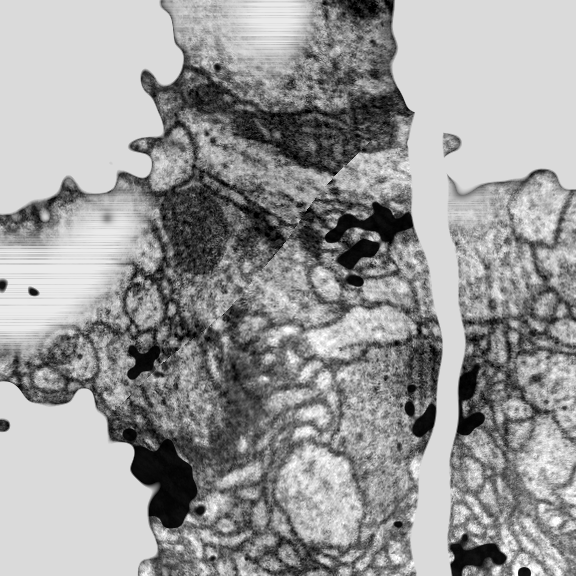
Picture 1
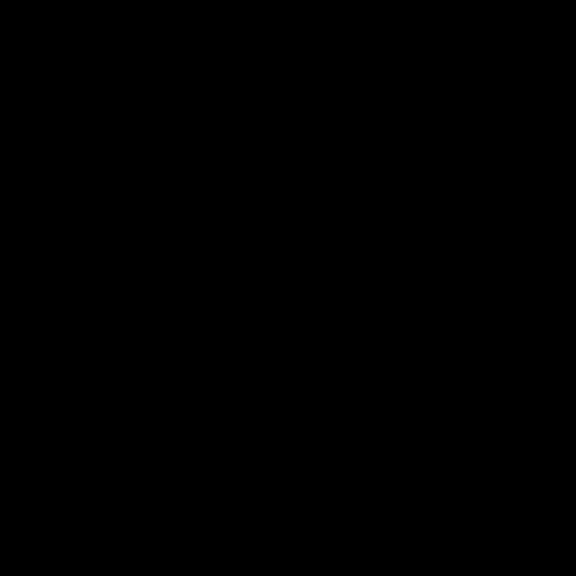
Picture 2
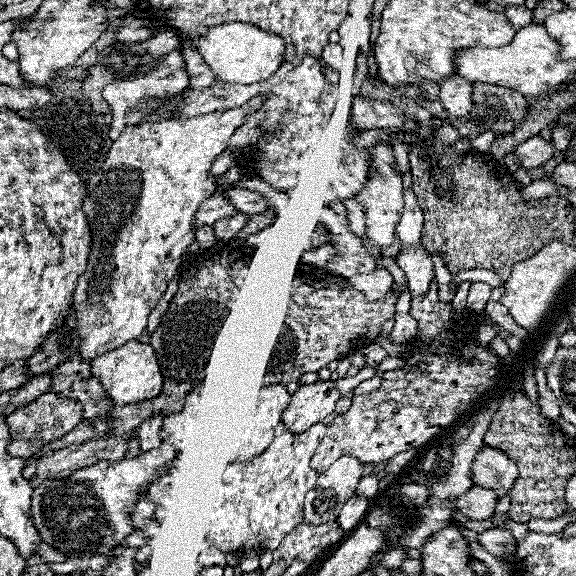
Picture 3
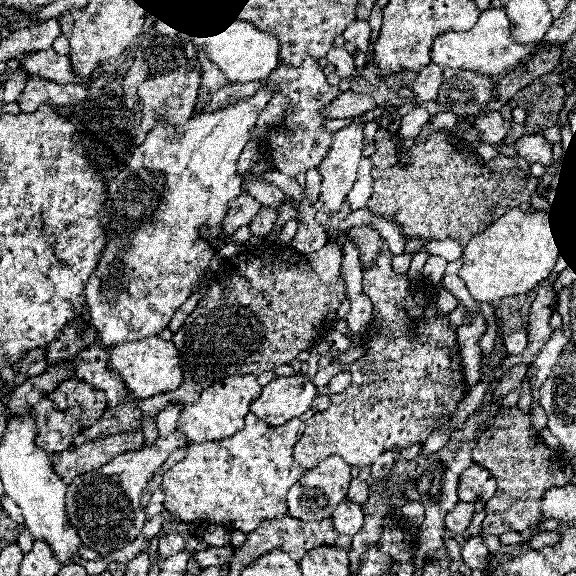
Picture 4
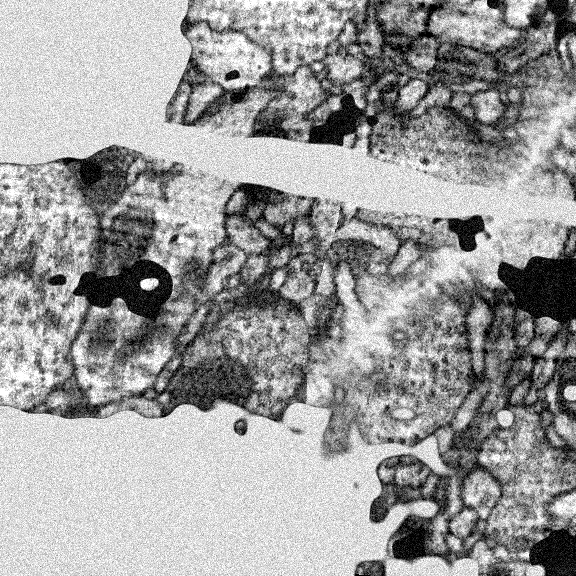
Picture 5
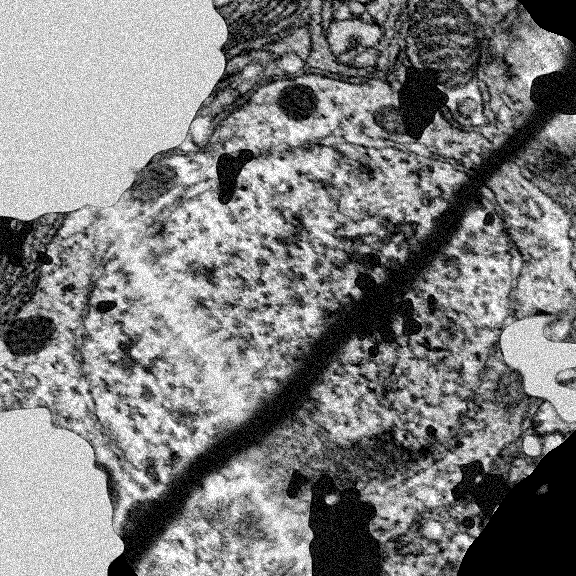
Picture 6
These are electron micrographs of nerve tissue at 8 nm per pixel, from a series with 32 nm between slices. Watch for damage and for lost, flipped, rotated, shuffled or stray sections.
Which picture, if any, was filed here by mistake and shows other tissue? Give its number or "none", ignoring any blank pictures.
6

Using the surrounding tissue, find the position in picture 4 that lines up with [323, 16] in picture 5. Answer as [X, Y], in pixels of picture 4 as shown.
[329, 12]

